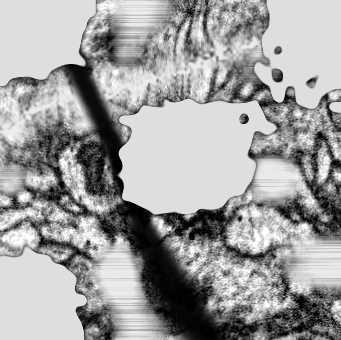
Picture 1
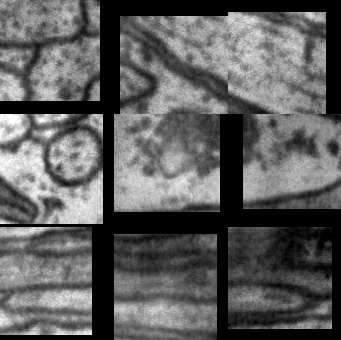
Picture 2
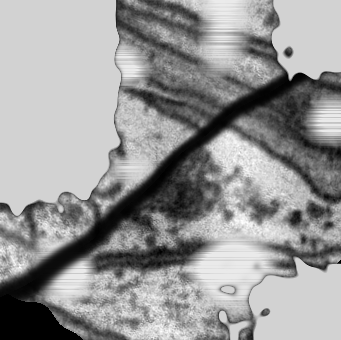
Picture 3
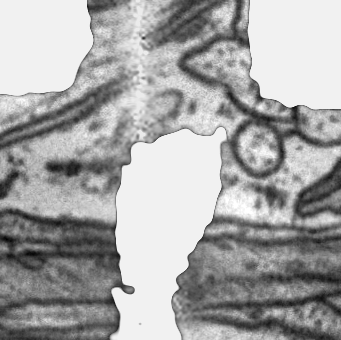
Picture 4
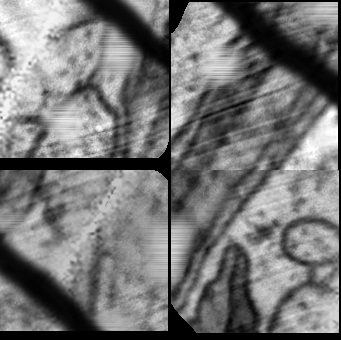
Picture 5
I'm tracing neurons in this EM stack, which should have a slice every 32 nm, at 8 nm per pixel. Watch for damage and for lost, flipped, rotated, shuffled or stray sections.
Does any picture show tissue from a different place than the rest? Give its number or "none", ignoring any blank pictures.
1

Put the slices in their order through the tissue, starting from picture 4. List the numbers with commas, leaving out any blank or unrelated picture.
4, 5, 3, 2

